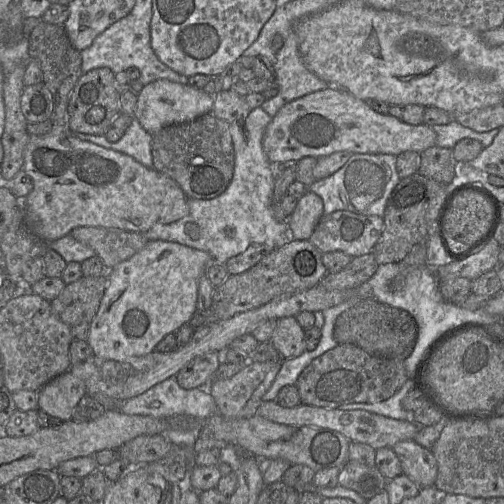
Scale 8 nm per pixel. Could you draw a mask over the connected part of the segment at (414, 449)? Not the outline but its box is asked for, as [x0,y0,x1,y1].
[392,440,438,488]

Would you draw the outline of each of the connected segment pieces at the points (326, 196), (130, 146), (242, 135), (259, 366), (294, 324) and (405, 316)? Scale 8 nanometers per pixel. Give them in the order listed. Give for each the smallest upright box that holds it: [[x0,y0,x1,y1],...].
[[308,153,399,218],[74,118,154,168],[143,107,294,263],[210,361,282,419],[271,316,306,359],[333,281,419,360]]

